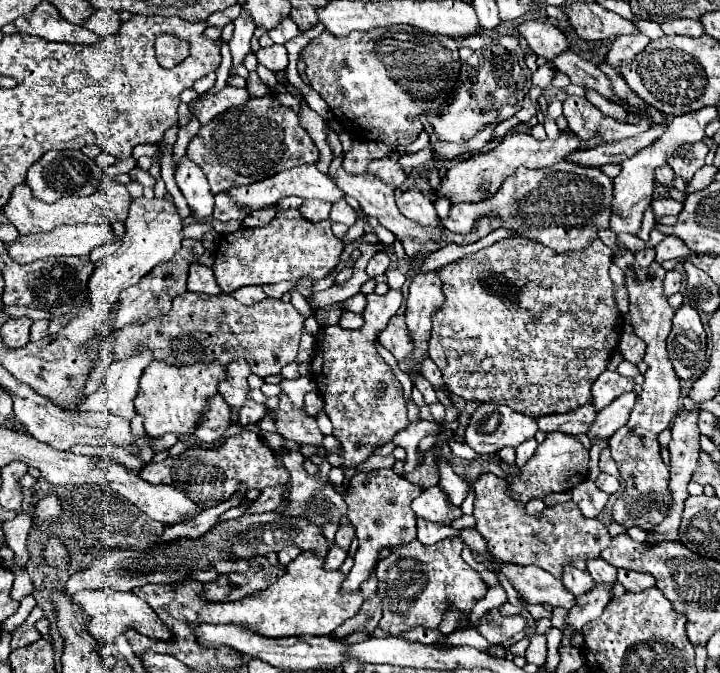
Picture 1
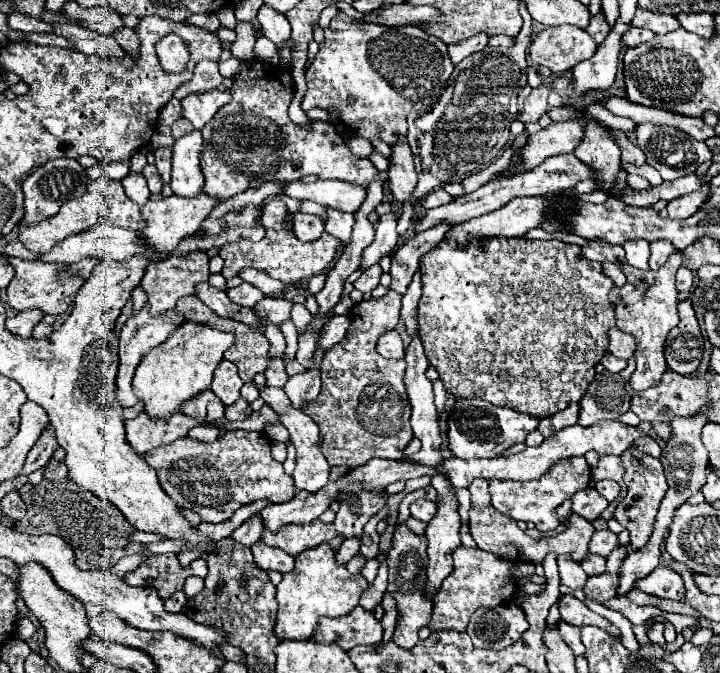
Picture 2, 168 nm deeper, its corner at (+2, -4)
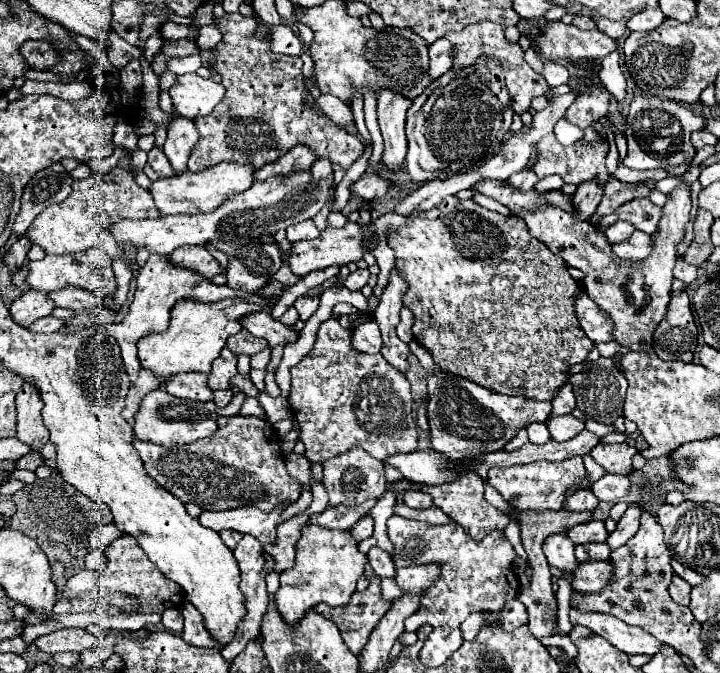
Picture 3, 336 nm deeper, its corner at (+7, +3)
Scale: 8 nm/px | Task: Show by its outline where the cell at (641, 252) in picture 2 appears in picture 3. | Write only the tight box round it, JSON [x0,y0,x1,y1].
[604,223,634,243]

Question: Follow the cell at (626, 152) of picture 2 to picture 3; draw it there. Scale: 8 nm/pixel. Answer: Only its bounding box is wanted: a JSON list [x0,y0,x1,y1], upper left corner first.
[564,85,610,129]

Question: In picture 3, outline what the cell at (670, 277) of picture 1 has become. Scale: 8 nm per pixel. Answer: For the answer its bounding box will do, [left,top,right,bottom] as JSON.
[674,259,696,285]

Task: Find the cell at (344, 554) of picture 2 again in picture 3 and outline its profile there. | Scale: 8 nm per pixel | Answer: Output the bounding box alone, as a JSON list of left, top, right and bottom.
[350,517,374,541]

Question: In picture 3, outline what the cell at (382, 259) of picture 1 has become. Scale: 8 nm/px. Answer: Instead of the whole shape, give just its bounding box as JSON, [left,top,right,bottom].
[344,269,370,289]

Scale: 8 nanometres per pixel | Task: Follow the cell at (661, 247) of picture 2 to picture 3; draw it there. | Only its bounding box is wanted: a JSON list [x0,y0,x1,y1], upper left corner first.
[612,231,654,261]

